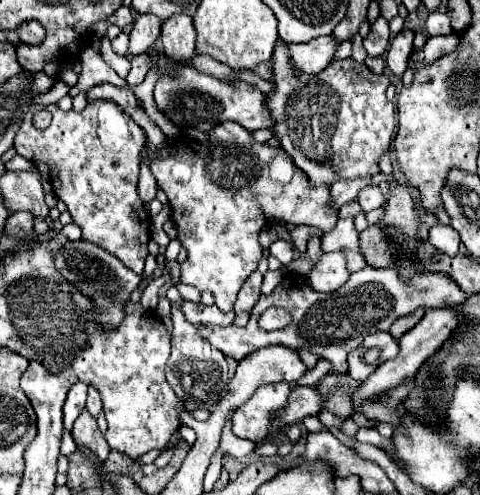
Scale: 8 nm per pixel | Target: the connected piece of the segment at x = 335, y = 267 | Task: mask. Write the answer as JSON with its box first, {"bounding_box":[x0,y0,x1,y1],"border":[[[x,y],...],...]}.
{"bounding_box":[307,251,349,291],"border":[[[341,251],[325,253],[309,271],[307,283],[313,291],[337,291],[349,279],[349,271],[345,267],[345,257]]]}

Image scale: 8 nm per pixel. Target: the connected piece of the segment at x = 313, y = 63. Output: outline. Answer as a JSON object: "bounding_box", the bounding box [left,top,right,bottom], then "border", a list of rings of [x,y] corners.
{"bounding_box":[289,35,341,75],"border":[[[327,35],[327,37],[311,39],[311,43],[289,45],[289,51],[291,51],[291,59],[295,61],[295,67],[299,71],[315,75],[331,63],[339,45],[341,45],[341,41],[337,41],[333,35]]]}

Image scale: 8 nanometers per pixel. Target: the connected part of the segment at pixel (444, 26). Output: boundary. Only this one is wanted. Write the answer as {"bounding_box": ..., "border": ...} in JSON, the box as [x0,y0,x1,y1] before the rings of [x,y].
{"bounding_box":[427,11,453,35],"border":[[[435,11],[427,17],[427,33],[429,35],[451,35],[453,27],[451,27],[451,19],[447,13],[443,11]]]}

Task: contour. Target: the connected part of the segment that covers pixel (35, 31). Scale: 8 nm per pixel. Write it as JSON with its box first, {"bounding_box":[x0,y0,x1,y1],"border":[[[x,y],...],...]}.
{"bounding_box":[15,21,45,44],"border":[[[23,21],[15,31],[28,44],[40,44],[40,39],[45,38],[45,29],[38,21]]]}

